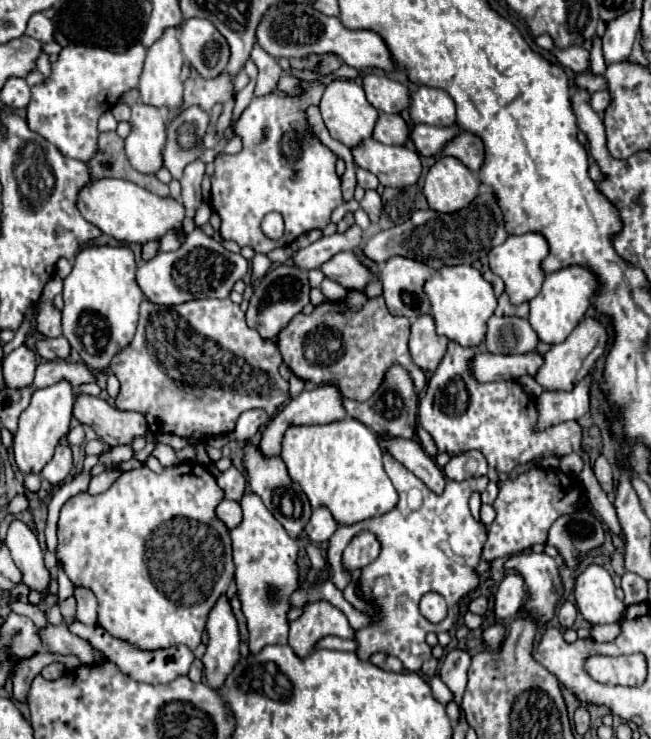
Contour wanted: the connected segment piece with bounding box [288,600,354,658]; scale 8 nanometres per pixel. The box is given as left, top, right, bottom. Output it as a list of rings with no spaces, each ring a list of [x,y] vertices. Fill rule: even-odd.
[[[320,600],[304,606],[304,614],[296,622],[290,622],[288,646],[298,658],[304,658],[324,636],[352,640],[354,630],[350,628],[348,618],[338,608],[334,608],[330,602]]]

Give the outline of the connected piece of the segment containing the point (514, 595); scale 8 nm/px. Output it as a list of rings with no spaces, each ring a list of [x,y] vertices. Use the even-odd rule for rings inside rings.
[[[508,574],[496,590],[496,600],[494,600],[496,618],[498,620],[514,618],[524,602],[524,596],[526,596],[524,580],[518,574]]]

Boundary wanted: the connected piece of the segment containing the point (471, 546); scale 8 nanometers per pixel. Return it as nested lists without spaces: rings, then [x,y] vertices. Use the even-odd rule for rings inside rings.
[[[384,454],[384,468],[386,468],[386,474],[392,480],[394,488],[400,494],[400,500],[398,500],[396,508],[382,514],[382,516],[368,518],[368,520],[362,520],[358,524],[352,524],[352,526],[338,526],[336,534],[328,542],[328,556],[326,556],[326,562],[330,566],[328,574],[330,574],[330,580],[336,588],[340,588],[340,590],[346,588],[348,582],[350,582],[350,572],[344,572],[344,568],[342,568],[342,550],[348,546],[348,542],[360,530],[372,530],[380,538],[382,552],[372,564],[368,564],[360,572],[360,582],[356,586],[356,596],[364,598],[364,602],[368,602],[368,606],[370,606],[370,610],[366,614],[374,618],[374,622],[370,626],[356,630],[356,638],[354,638],[356,644],[358,644],[356,656],[360,660],[368,660],[374,652],[384,652],[384,654],[392,654],[392,656],[400,658],[404,670],[420,672],[422,662],[432,658],[432,648],[426,644],[426,634],[428,632],[438,634],[438,632],[450,630],[452,624],[454,624],[454,606],[456,606],[456,602],[480,584],[480,574],[476,572],[476,566],[482,560],[482,548],[484,548],[484,542],[486,542],[486,526],[472,518],[470,508],[468,508],[468,500],[474,492],[486,490],[488,476],[476,476],[476,478],[468,478],[468,480],[462,480],[462,482],[448,480],[444,492],[434,494],[420,478],[416,478],[410,470],[406,470],[390,454]],[[426,592],[438,592],[448,602],[448,616],[440,624],[428,622],[426,618],[422,618],[422,614],[418,610],[418,602]]]

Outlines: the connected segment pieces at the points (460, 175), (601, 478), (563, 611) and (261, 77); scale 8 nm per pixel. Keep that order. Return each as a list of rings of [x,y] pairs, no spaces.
[[[438,158],[428,170],[424,196],[428,206],[442,214],[452,214],[466,208],[478,196],[478,178],[456,158]]]
[[[598,456],[596,462],[594,462],[594,466],[592,466],[592,470],[594,470],[600,486],[604,488],[604,492],[612,494],[612,490],[614,490],[614,478],[612,478],[612,466],[610,466],[610,462],[604,456]]]
[[[564,602],[562,608],[560,608],[560,612],[558,612],[558,620],[560,620],[562,628],[572,628],[572,624],[576,620],[576,614],[578,614],[576,606],[570,604],[570,602]]]
[[[254,46],[250,60],[258,66],[258,82],[256,82],[254,96],[266,96],[266,94],[276,92],[276,84],[284,72],[280,68],[278,60],[272,58],[270,54],[264,54],[264,50],[260,50],[260,46]]]

